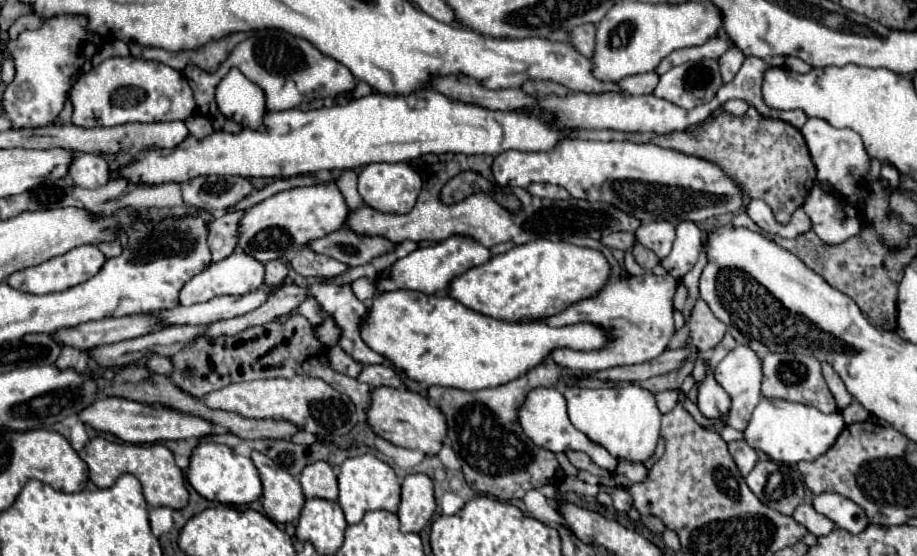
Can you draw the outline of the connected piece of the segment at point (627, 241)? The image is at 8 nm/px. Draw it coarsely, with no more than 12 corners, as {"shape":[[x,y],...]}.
{"shape":[[627,232],[601,238],[607,248],[629,250],[635,236]]}

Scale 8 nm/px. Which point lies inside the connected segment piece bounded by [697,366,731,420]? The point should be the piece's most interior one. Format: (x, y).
(713, 401)

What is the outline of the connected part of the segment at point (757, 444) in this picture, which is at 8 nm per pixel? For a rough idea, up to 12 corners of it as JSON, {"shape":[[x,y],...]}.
{"shape":[[761,398],[743,436],[773,462],[813,462],[841,412]]}

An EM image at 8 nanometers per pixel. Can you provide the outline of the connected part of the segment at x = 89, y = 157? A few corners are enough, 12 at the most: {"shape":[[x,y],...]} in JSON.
{"shape":[[81,152],[69,176],[95,190],[109,182],[109,166],[99,154]]}

